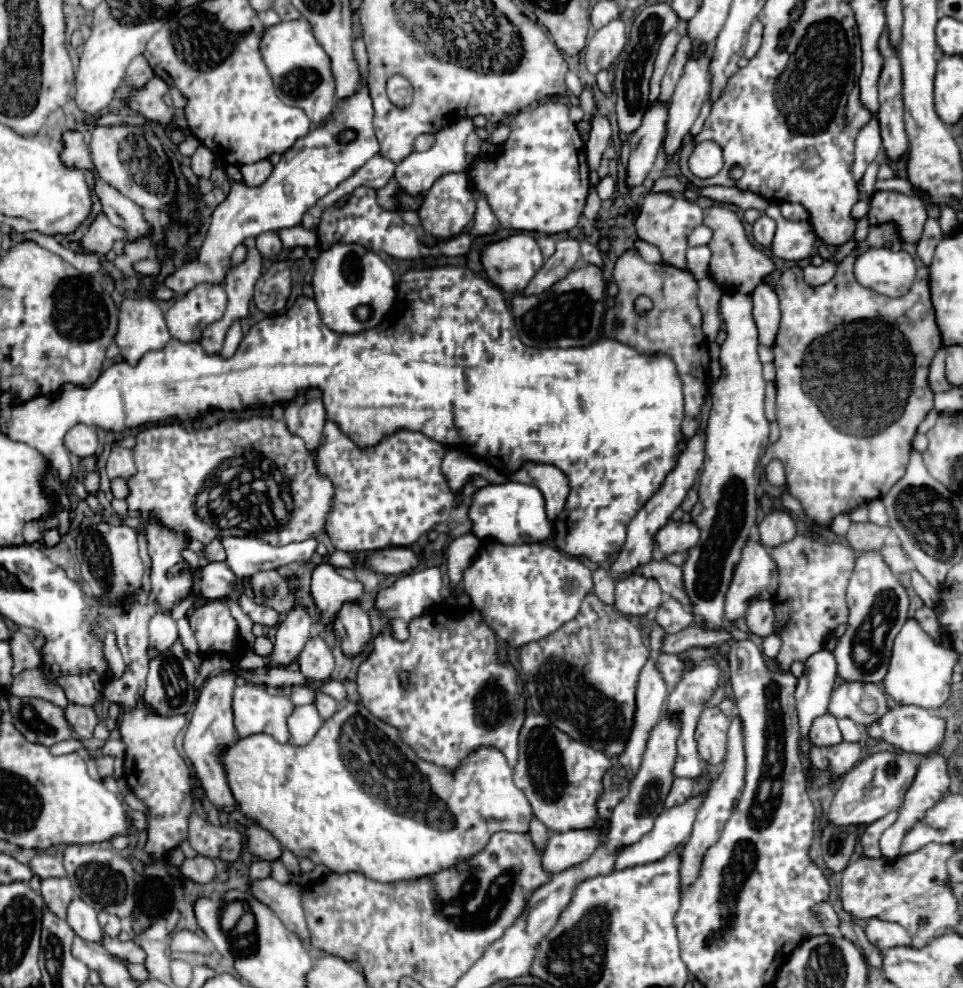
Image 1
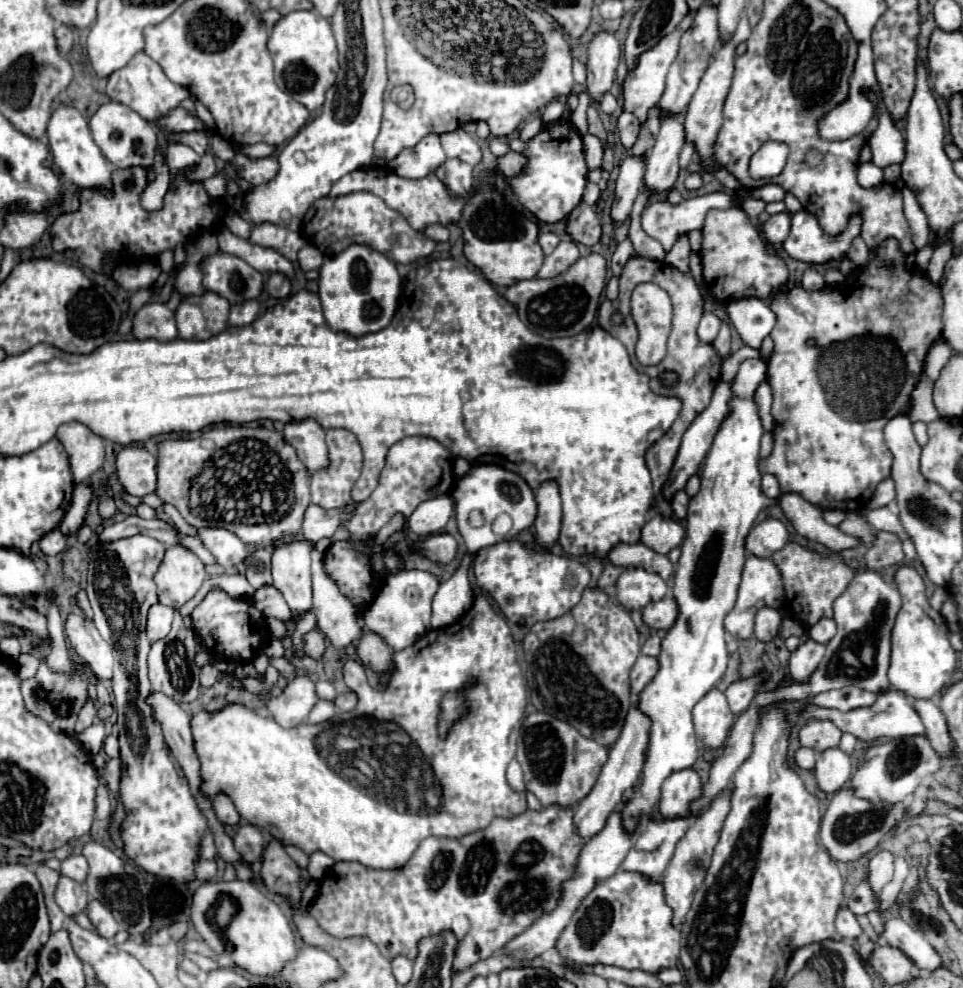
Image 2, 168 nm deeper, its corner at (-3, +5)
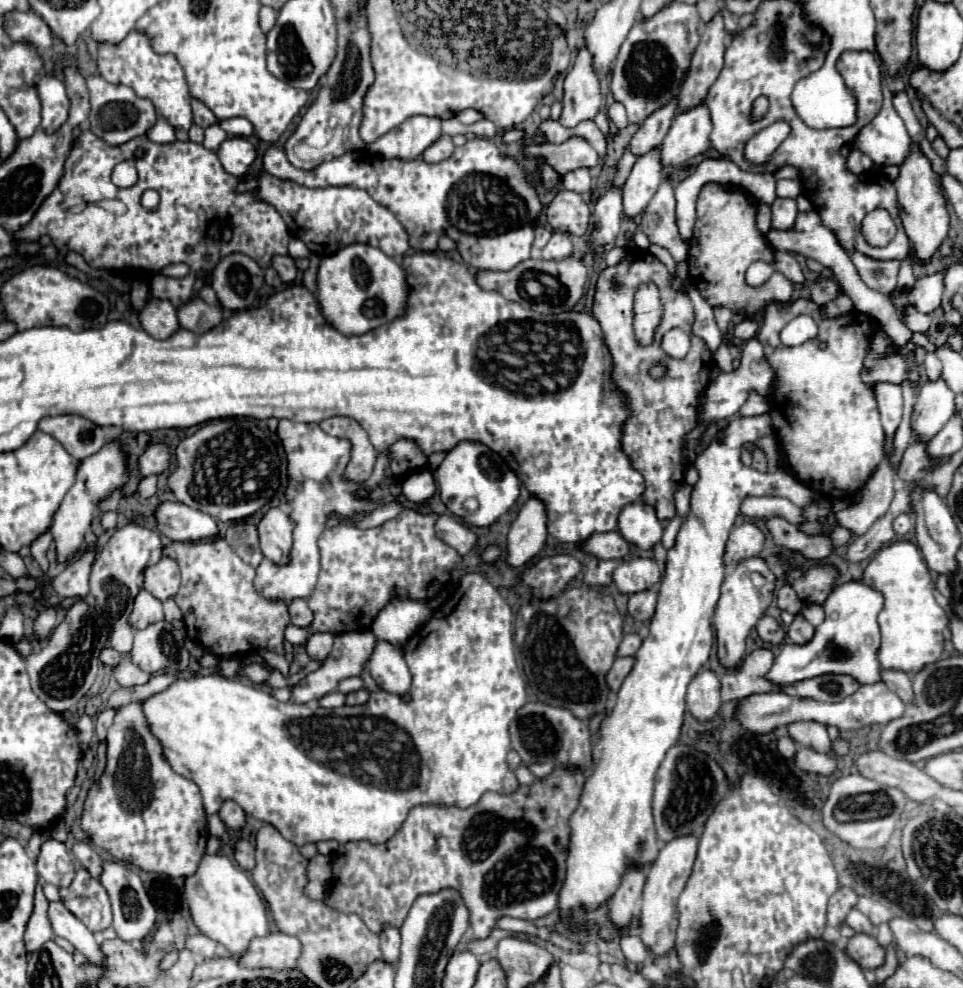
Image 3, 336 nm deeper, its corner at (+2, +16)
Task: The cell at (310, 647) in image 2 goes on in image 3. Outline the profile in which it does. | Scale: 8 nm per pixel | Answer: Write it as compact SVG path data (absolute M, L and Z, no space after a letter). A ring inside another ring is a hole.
M292 600L288 604L288 612L290 612L290 622L296 626L308 626L312 622L312 612L306 600Z

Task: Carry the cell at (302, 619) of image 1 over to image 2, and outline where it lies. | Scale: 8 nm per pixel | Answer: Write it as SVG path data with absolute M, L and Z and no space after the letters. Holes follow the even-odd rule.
M291 541L275 547L273 583L293 613L293 623L313 609L311 603L311 553L309 541Z

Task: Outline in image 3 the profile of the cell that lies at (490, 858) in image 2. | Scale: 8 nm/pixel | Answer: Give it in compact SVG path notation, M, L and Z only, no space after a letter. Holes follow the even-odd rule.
M554 772L554 776L536 780L530 786L520 786L518 792L512 794L484 792L482 800L470 808L442 804L414 806L402 828L384 844L370 844L366 840L340 844L334 860L336 882L330 896L324 896L324 900L336 910L358 914L372 932L380 932L386 926L400 926L416 896L438 892L448 886L460 890L470 910L470 926L474 928L476 938L486 938L500 916L530 922L542 918L558 908L558 892L566 876L566 852L570 838L568 820L578 808L582 786L582 772Z

